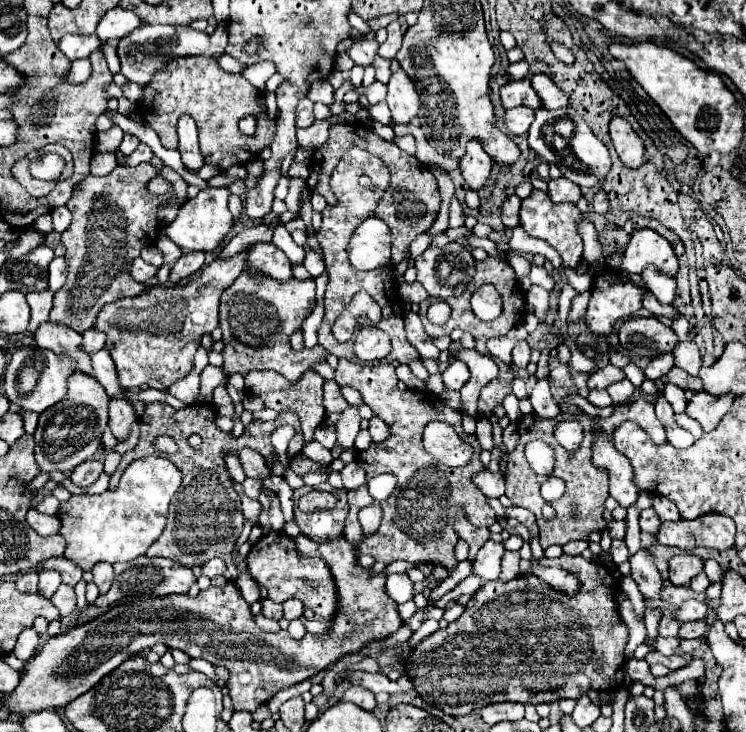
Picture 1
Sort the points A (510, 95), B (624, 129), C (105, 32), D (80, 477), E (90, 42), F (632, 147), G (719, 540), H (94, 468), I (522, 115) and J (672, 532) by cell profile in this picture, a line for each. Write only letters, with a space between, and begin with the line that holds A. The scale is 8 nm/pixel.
A
B F
C
D H
E
G J
I

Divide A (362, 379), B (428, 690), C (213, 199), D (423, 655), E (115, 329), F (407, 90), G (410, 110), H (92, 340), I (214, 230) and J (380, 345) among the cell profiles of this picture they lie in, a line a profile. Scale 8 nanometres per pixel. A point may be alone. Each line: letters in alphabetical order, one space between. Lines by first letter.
A
B D
C I
E
F G
H
J

